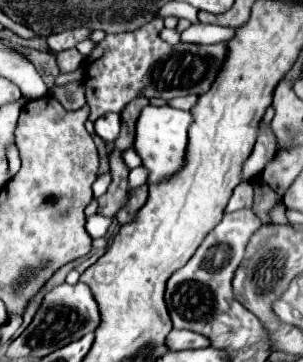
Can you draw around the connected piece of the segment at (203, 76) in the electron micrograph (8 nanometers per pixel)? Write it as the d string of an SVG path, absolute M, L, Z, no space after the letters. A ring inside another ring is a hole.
M154 19L138 31L106 35L106 39L94 47L92 55L84 63L90 119L96 121L110 111L124 111L126 105L138 95L148 99L160 97L166 101L192 93L202 95L212 87L226 57L228 45L224 41L214 45L196 45L184 41L170 45L160 37L154 37Z

